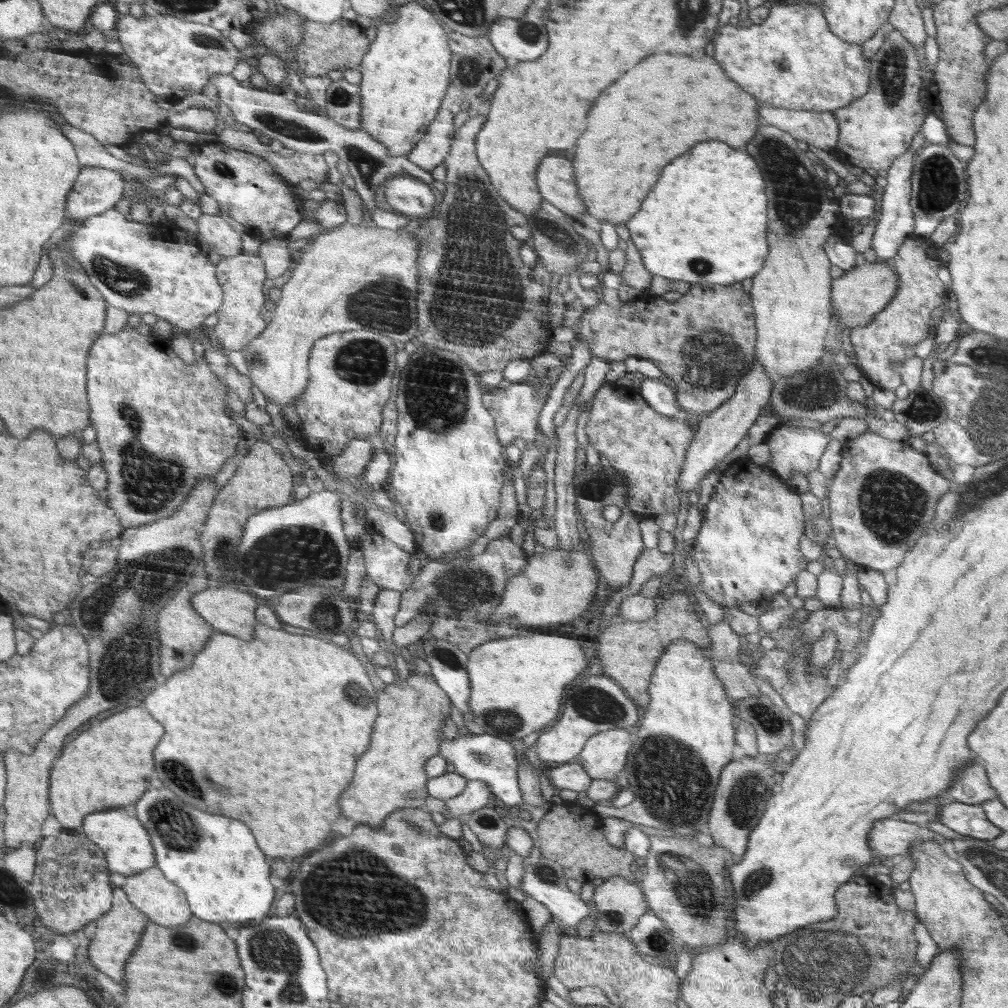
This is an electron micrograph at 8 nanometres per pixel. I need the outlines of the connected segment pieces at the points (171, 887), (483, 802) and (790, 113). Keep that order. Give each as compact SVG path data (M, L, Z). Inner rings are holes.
M159 866L152 867L142 874L131 875L127 878L123 889L129 894L131 901L148 914L154 923L167 927L179 927L187 925L195 916L186 892L181 886L168 879Z
M470 780L466 783L465 789L454 796L445 800L448 809L448 817L467 816L480 808L491 804L489 786L481 780Z
M766 106L759 110L759 114L762 115L762 122L765 125L777 126L780 130L787 131L788 134L794 135L798 141L805 142L805 144L812 144L822 150L833 150L838 142L838 123L830 110L820 113L819 111Z

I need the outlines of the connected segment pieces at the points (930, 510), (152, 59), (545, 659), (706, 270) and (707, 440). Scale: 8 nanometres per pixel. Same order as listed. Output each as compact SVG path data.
M868 430L845 442L840 467L829 480L828 488L834 546L847 561L882 573L900 566L934 518L938 502L949 491L948 480L930 466L930 460L924 454L902 441L886 440L883 435Z
M130 13L122 15L117 33L125 57L139 67L147 85L167 105L190 95L204 95L215 74L232 74L238 60L242 60L242 54L232 46L232 40L213 25L162 13L146 13L139 18Z
M525 632L505 639L491 640L478 645L467 657L469 659L465 667L470 681L468 706L473 714L474 724L478 724L484 732L509 743L538 732L550 720L554 720L560 710L560 700L566 684L576 680L578 674L588 666L578 640L551 633Z
M702 142L700 146L696 146L696 150L692 150L692 154L676 158L676 162L672 162L672 166L664 170L664 178L656 182L656 190L648 194L648 202L644 202L641 208L644 210L639 209L627 222L627 228L631 241L641 256L643 267L649 274L691 284L736 286L746 278L753 278L770 252L762 172L746 150L728 146L724 142Z
M758 360L752 362L752 370L739 382L737 393L730 401L723 402L723 406L712 411L704 418L699 419L699 427L695 440L691 441L691 446L687 452L687 461L684 463L683 473L680 474L677 489L682 492L696 490L698 482L702 482L708 472L728 454L732 452L736 445L743 438L747 438L748 430L760 416L760 411L771 401L773 383L764 372L764 368Z

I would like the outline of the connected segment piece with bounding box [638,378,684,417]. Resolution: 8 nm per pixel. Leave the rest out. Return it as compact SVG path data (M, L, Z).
M644 379L638 392L660 414L668 417L682 417L684 411L678 407L675 389L665 385L661 380Z

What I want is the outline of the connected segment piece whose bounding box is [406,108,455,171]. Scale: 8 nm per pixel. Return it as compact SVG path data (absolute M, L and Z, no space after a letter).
M440 108L438 116L431 122L427 135L418 142L410 153L406 154L414 164L427 171L432 171L442 160L446 160L450 144L454 144L454 125L452 112Z

